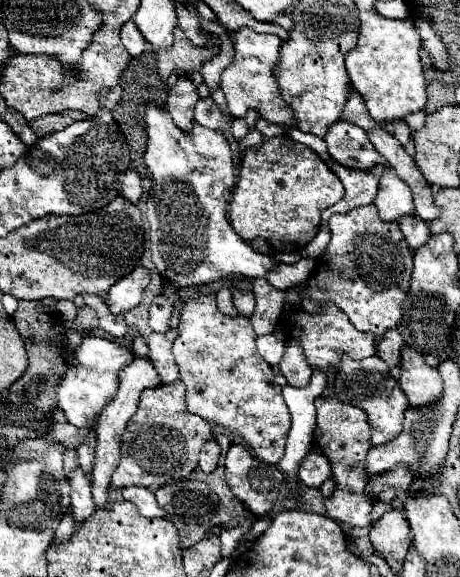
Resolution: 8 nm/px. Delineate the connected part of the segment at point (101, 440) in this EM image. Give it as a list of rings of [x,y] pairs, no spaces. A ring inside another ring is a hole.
[[[133,357],[133,361],[123,367],[119,371],[119,389],[117,389],[117,395],[111,399],[111,403],[107,403],[107,407],[103,407],[99,419],[97,419],[97,447],[95,447],[95,467],[91,471],[93,475],[93,501],[97,507],[105,507],[107,505],[107,487],[111,483],[111,475],[115,471],[115,467],[119,465],[119,459],[121,459],[121,435],[127,427],[127,421],[131,419],[131,415],[135,415],[137,411],[137,403],[139,403],[139,395],[143,389],[153,389],[153,387],[159,387],[161,385],[161,379],[159,379],[159,373],[155,371],[153,363],[149,359],[143,359],[143,357]]]

